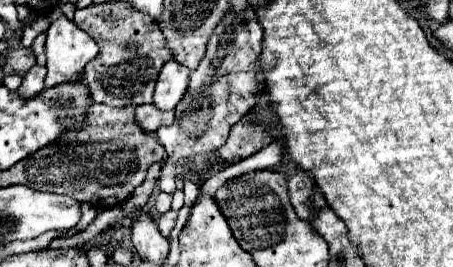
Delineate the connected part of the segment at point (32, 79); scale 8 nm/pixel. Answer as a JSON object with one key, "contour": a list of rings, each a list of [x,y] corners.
{"contour":[[[35,64],[35,66],[27,72],[27,76],[23,78],[23,84],[21,84],[19,90],[17,90],[17,92],[21,94],[21,98],[33,98],[33,94],[41,94],[45,74],[47,74],[45,66]]]}

